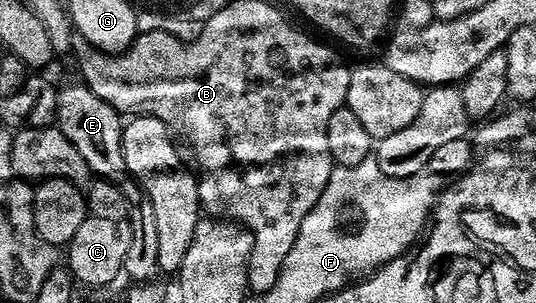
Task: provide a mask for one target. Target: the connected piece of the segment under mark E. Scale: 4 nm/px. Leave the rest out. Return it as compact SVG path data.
M82 81L75 82L57 90L55 126L59 127L66 141L70 141L70 145L74 145L74 149L78 149L82 157L86 157L86 165L93 176L115 183L124 191L132 224L132 236L130 250L126 252L123 274L143 285L155 280L158 275L158 228L154 222L154 205L150 205L147 195L126 169L126 157L122 157L124 123L121 112L106 105L106 101L102 101L102 97L95 95Z

